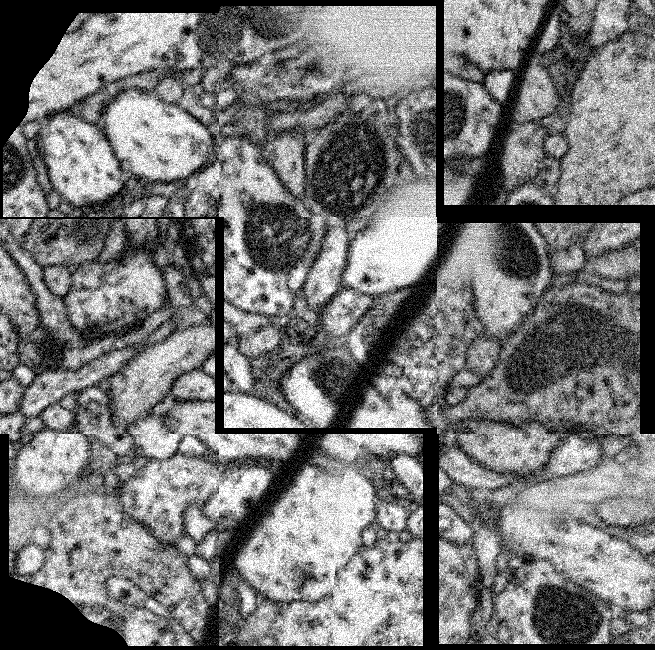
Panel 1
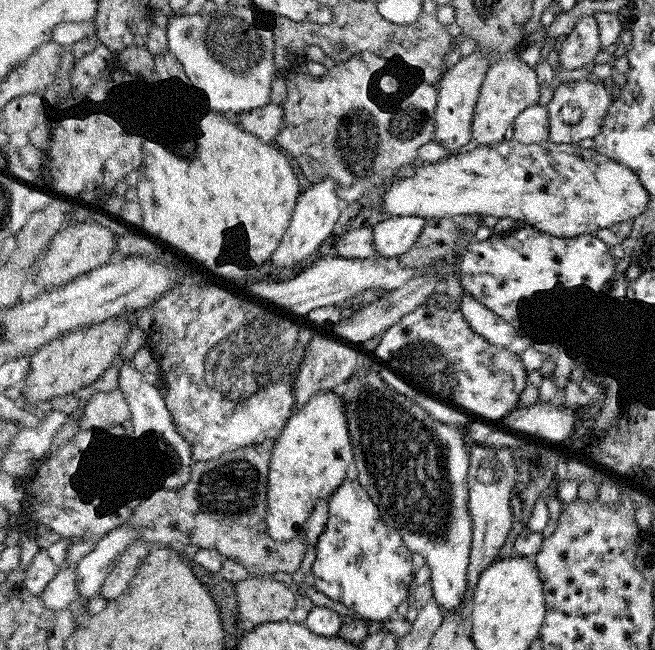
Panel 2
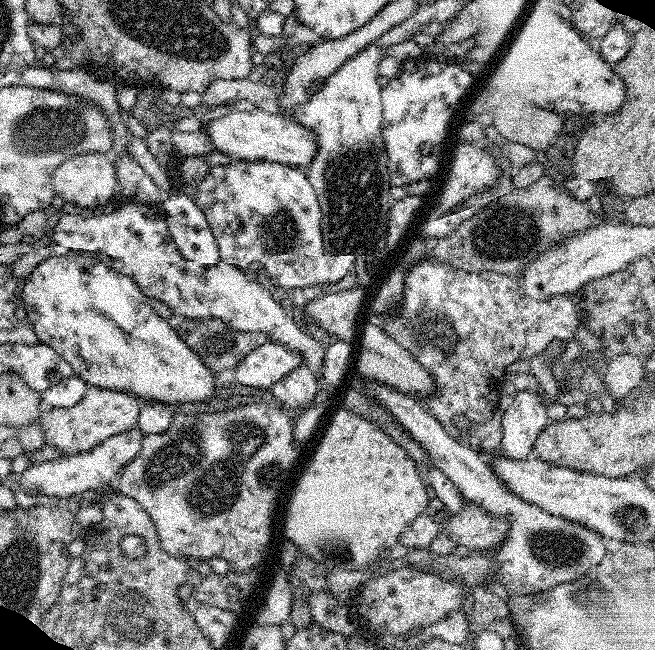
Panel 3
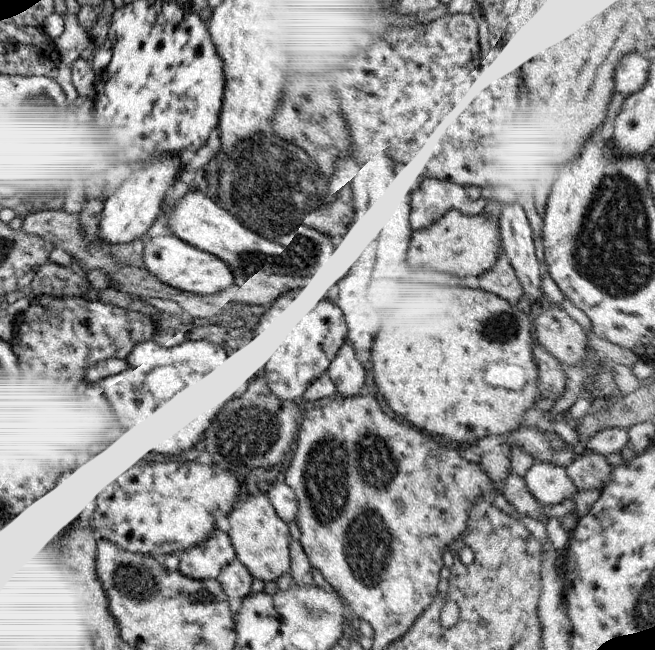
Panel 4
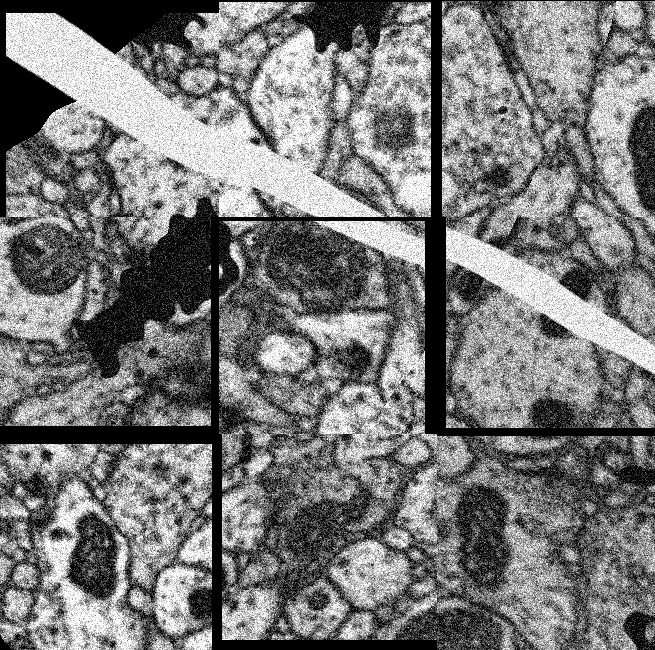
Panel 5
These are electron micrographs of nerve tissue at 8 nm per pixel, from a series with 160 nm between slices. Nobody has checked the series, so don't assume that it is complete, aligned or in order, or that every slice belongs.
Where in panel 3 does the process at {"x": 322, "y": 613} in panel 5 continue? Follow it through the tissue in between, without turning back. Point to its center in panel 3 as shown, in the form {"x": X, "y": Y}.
{"x": 39, "y": 366}

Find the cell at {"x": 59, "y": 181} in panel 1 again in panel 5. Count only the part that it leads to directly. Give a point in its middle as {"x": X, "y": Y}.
{"x": 182, "y": 601}

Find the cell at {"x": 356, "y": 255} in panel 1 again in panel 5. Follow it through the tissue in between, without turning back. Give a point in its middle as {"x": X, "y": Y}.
{"x": 287, "y": 101}

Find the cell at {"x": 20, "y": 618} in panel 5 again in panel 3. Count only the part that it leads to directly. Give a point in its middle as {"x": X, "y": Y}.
{"x": 41, "y": 7}

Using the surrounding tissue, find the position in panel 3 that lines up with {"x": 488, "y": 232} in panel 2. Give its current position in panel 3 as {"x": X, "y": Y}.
{"x": 174, "y": 320}

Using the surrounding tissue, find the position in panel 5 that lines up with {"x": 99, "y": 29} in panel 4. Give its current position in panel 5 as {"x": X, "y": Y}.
{"x": 101, "y": 182}

